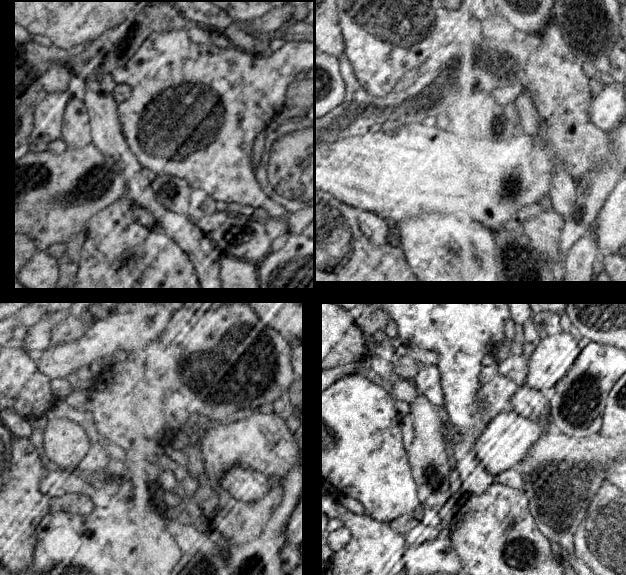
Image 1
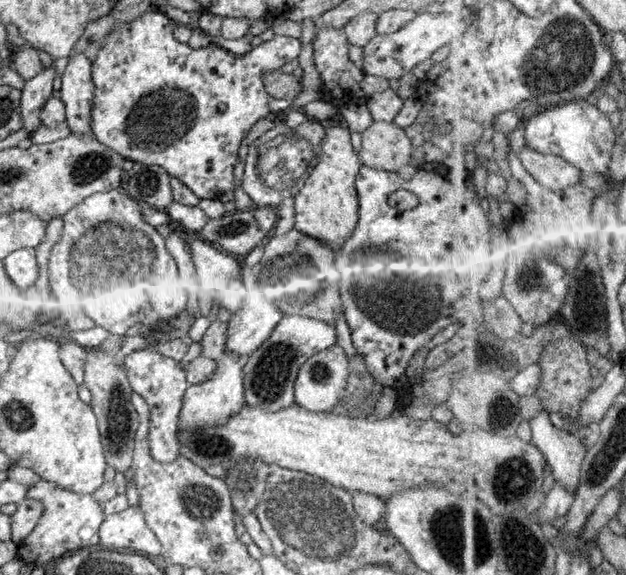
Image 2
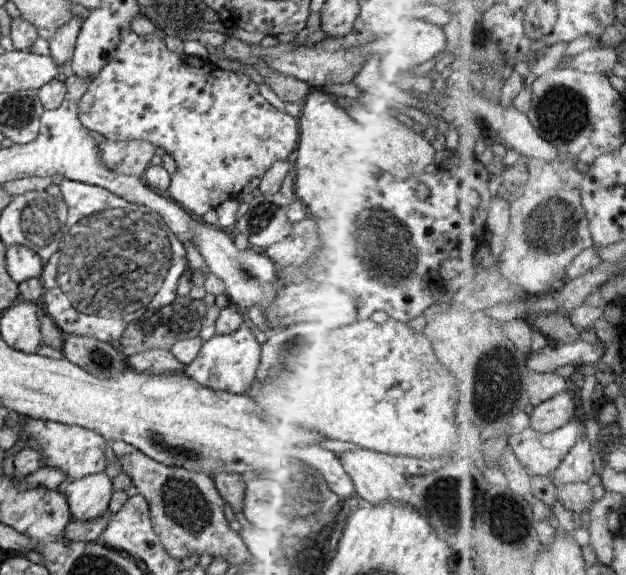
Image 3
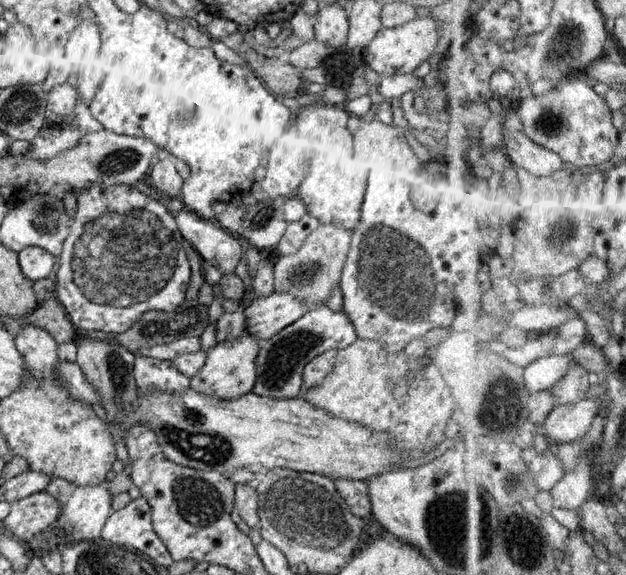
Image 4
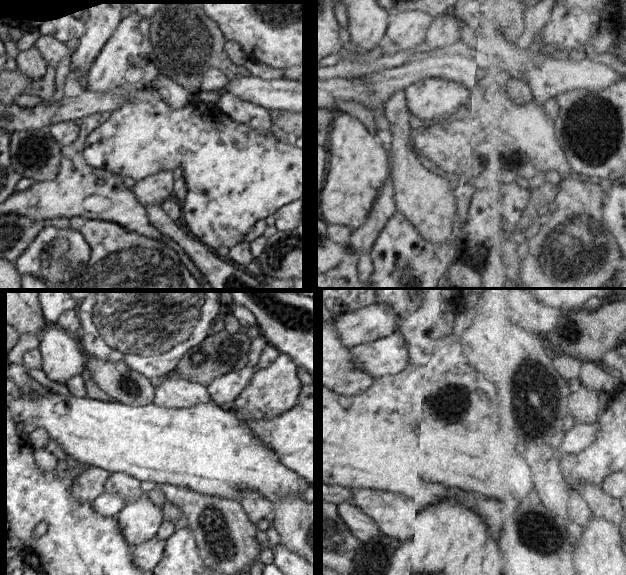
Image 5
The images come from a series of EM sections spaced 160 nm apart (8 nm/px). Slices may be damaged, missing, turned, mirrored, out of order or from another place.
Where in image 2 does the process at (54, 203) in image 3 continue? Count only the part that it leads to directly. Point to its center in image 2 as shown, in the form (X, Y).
(0, 236)

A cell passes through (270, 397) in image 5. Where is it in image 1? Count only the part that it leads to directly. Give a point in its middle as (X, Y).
(507, 439)

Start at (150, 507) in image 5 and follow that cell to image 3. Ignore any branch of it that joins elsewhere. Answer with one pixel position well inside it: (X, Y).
(89, 498)

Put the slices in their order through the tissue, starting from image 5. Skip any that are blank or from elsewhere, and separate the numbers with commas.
5, 3, 4, 2, 1

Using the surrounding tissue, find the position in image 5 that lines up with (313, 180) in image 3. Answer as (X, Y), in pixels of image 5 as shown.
(341, 212)

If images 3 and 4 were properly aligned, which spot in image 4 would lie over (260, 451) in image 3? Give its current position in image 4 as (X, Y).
(267, 443)

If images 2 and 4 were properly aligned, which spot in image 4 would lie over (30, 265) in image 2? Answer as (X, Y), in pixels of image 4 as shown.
(44, 266)

